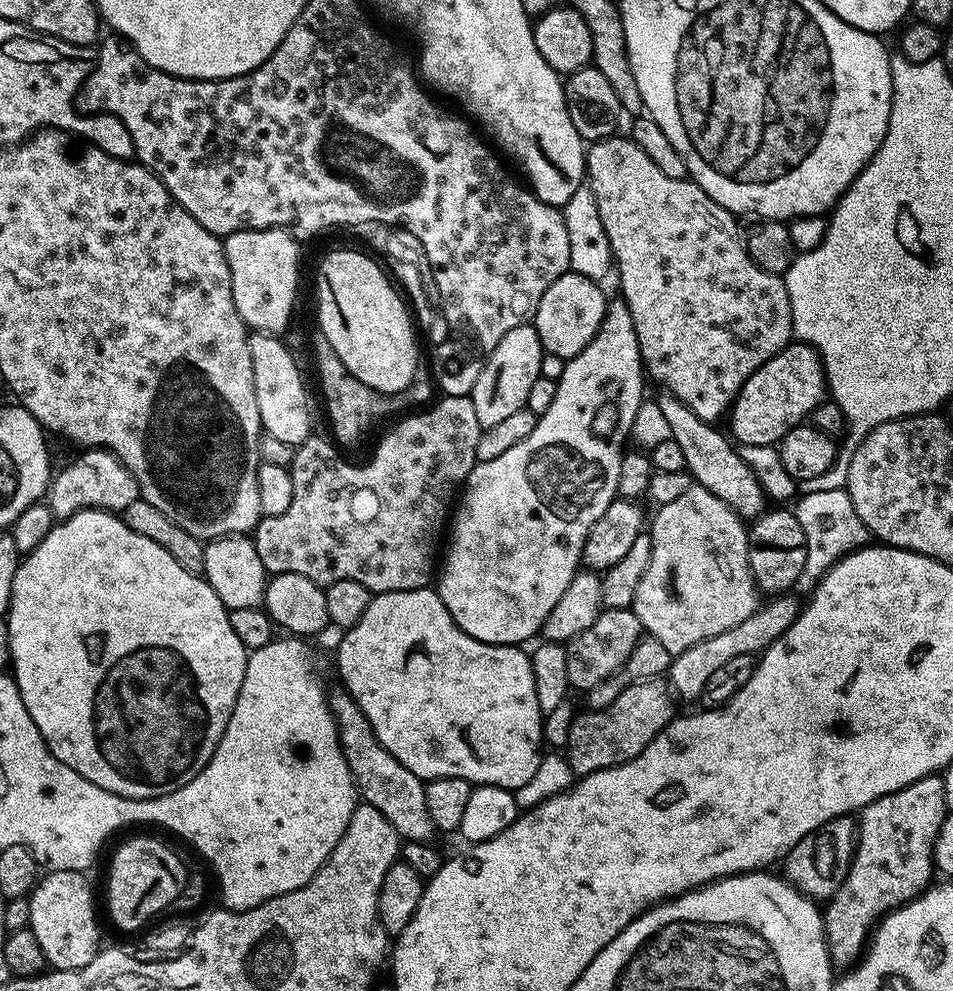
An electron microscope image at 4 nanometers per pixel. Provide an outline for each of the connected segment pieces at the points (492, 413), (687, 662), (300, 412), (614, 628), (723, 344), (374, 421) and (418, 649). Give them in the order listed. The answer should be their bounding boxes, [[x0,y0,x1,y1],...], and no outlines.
[[470,323,546,429],[670,594,802,701],[248,331,313,446],[566,608,641,694],[586,134,793,422],[312,335,430,445],[334,587,544,790]]

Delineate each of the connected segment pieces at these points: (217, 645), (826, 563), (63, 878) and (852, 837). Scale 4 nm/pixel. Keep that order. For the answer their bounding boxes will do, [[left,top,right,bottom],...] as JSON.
[[6,508,249,801],[794,489,870,594],[30,870,102,969],[782,816,858,902]]

